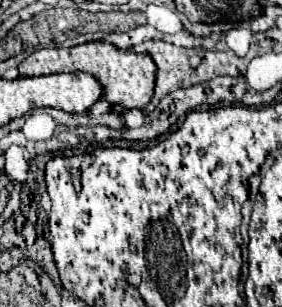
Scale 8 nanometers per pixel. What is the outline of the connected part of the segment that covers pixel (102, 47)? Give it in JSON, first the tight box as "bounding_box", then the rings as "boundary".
{"bounding_box":[20,42,154,112],"boundary":[[[88,42],[74,48],[44,48],[38,52],[32,52],[20,66],[20,76],[46,76],[46,74],[58,74],[58,72],[86,72],[92,74],[100,86],[102,86],[102,100],[106,100],[110,106],[120,106],[122,112],[138,108],[144,110],[150,102],[152,90],[154,90],[154,62],[150,56],[134,54],[134,52],[122,52],[106,42]]]}

